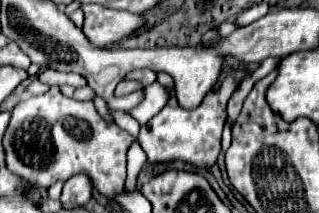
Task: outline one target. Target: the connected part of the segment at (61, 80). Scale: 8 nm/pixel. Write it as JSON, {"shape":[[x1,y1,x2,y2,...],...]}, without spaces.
{"shape":[[45,70,39,74,39,80,47,86,65,86,69,84,69,80,85,80,79,74,65,74,65,72,57,72,57,70]]}

